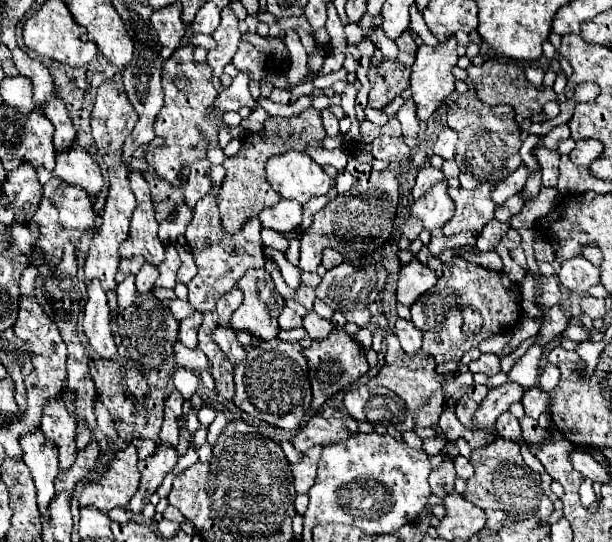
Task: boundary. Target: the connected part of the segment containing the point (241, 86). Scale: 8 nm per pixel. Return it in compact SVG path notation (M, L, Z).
M240 72L232 84L220 92L218 100L216 100L216 106L222 110L222 112L230 112L230 110L238 110L242 106L248 106L248 108L256 108L256 100L250 96L248 92L248 84L250 84L250 72Z

